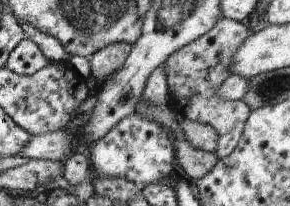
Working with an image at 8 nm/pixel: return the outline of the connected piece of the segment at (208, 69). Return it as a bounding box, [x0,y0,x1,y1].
[164,18,253,158]

